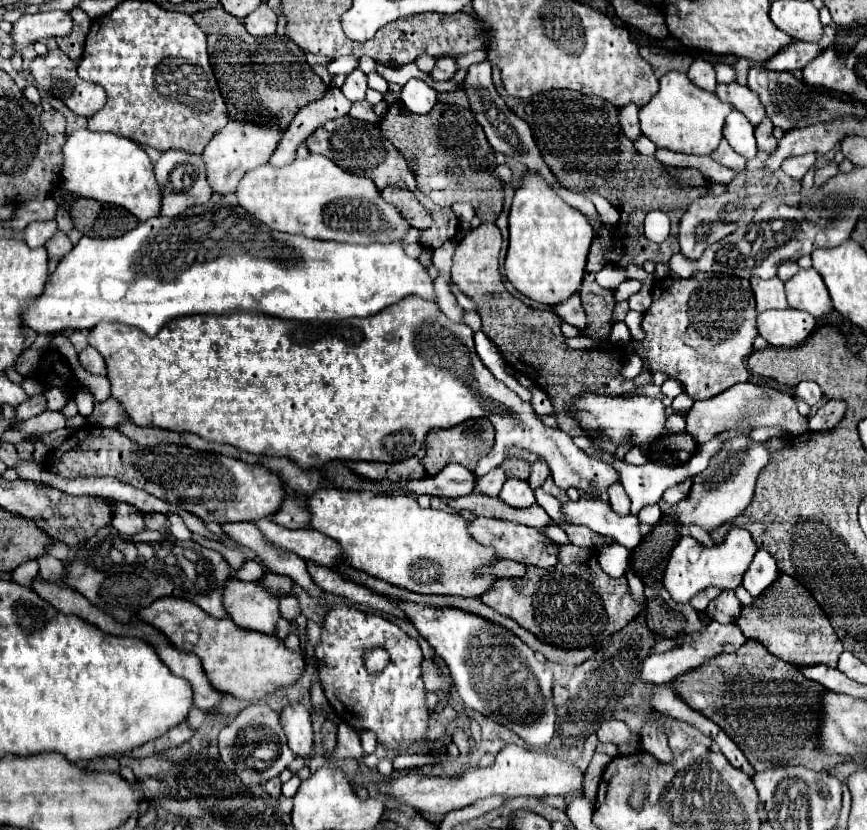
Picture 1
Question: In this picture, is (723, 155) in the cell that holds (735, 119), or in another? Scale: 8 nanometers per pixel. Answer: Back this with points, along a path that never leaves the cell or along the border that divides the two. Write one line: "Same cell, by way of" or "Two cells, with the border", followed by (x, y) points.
Two cells, with the border (723, 138), (729, 141), (730, 147), (738, 155), (741, 155), (749, 162)

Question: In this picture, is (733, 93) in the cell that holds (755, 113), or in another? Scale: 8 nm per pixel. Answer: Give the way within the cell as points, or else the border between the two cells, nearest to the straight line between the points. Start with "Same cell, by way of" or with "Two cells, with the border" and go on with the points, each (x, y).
Same cell, by way of (744, 103)

